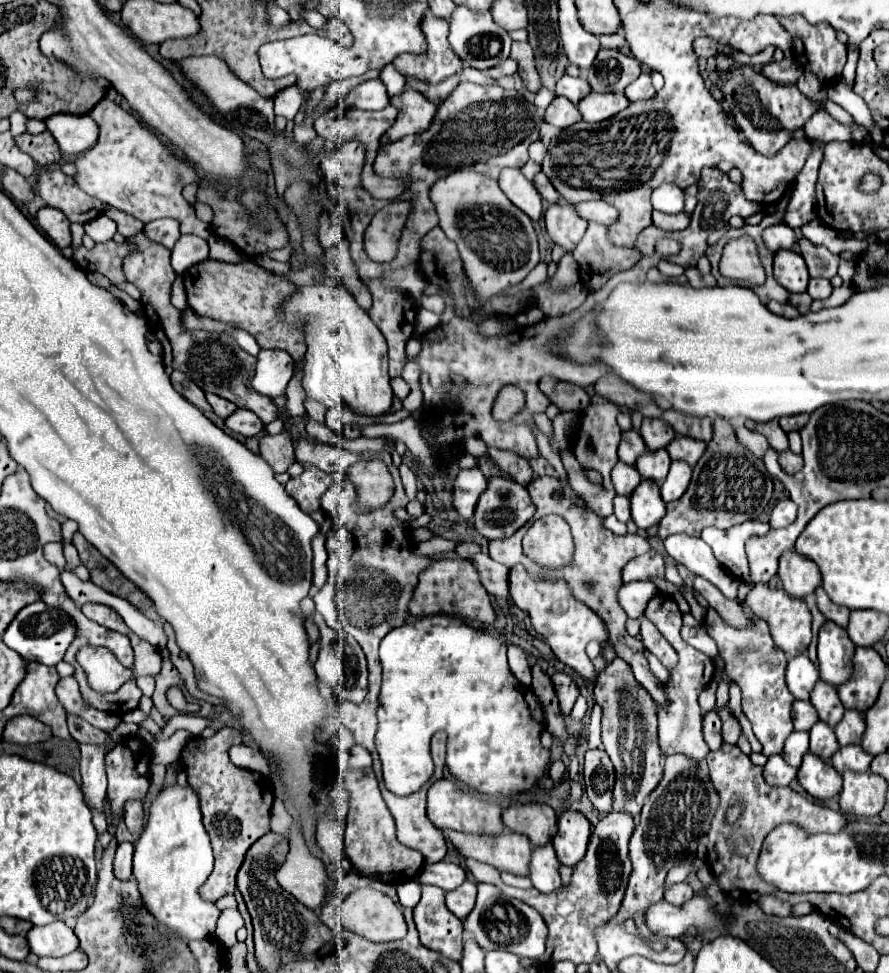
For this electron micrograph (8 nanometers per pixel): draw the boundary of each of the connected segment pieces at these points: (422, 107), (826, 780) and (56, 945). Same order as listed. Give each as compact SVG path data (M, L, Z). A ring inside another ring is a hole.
M405 88L401 94L391 96L391 104L399 110L397 122L385 134L385 138L391 142L399 140L407 134L423 132L431 124L435 112L437 112L437 106L431 104L421 92L415 92L413 88Z
M807 752L807 756L803 756L797 780L813 798L819 800L833 798L841 792L839 772L827 760L819 760L819 756L815 756L813 752Z
M51 922L45 926L33 926L27 932L31 952L37 956L65 956L77 950L79 940L65 922Z

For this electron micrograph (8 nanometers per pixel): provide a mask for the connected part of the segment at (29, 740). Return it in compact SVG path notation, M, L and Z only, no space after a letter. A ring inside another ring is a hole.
M15 716L4 728L3 740L13 744L35 744L51 738L49 726L41 724L31 716Z

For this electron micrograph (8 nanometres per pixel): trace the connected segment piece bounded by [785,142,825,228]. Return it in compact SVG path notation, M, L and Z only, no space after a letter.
M813 142L813 154L809 156L805 168L797 176L795 190L791 194L791 202L785 212L785 224L791 224L791 228L801 228L817 218L815 212L815 182L817 182L817 170L823 160L823 146L819 142Z

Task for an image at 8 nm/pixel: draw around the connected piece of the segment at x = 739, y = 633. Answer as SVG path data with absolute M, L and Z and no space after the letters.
M707 608L703 626L707 634L717 642L719 656L725 662L725 674L741 688L743 714L749 718L757 740L763 744L763 754L781 754L785 738L793 732L791 704L795 698L785 684L787 656L773 644L767 622L753 616L751 626L731 628L713 608Z

